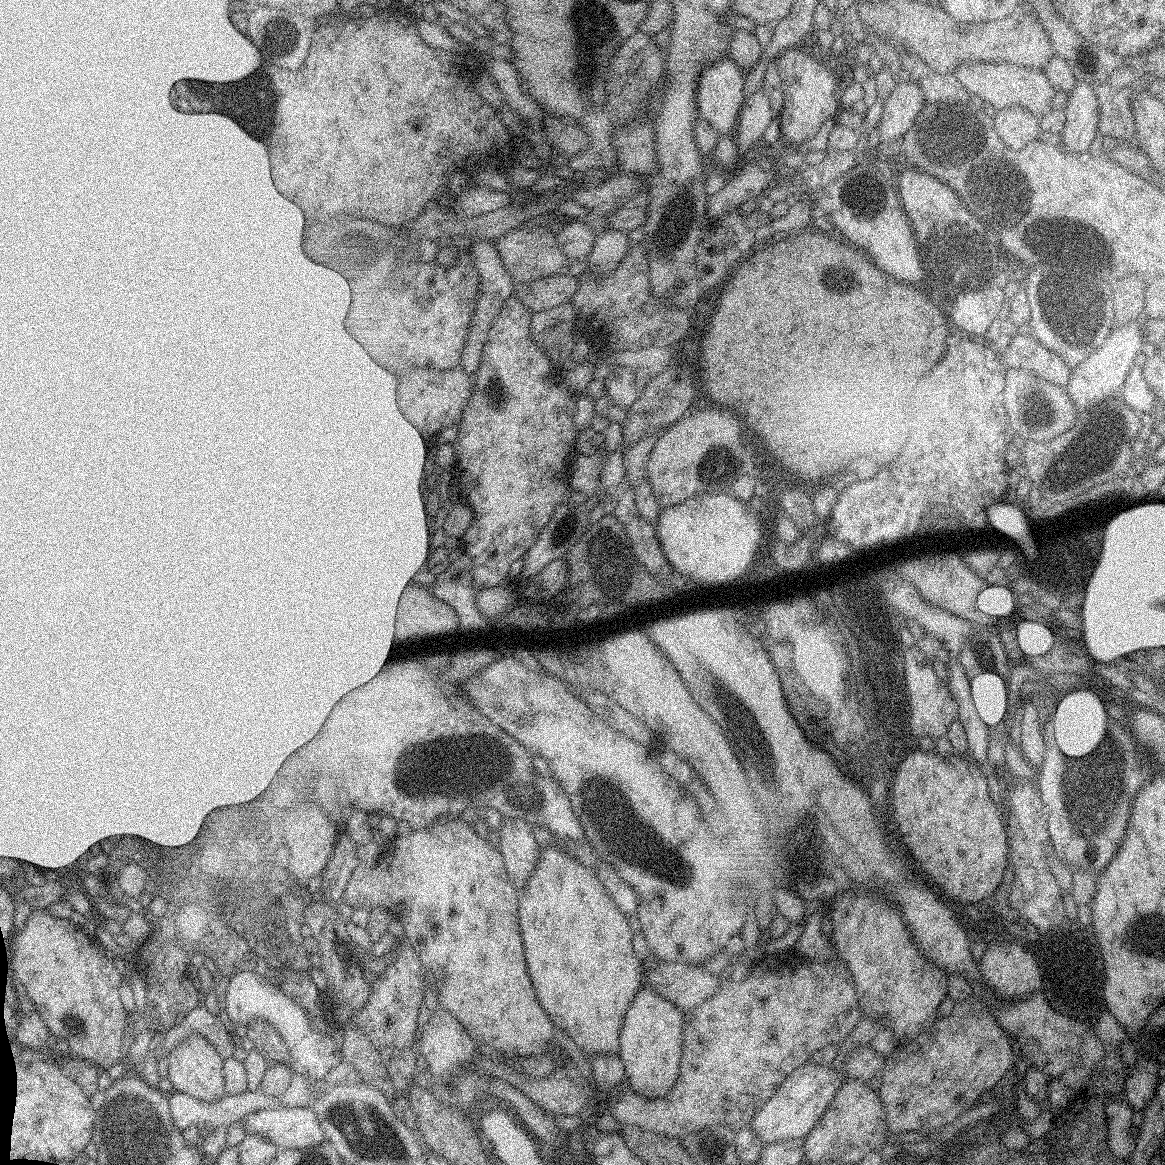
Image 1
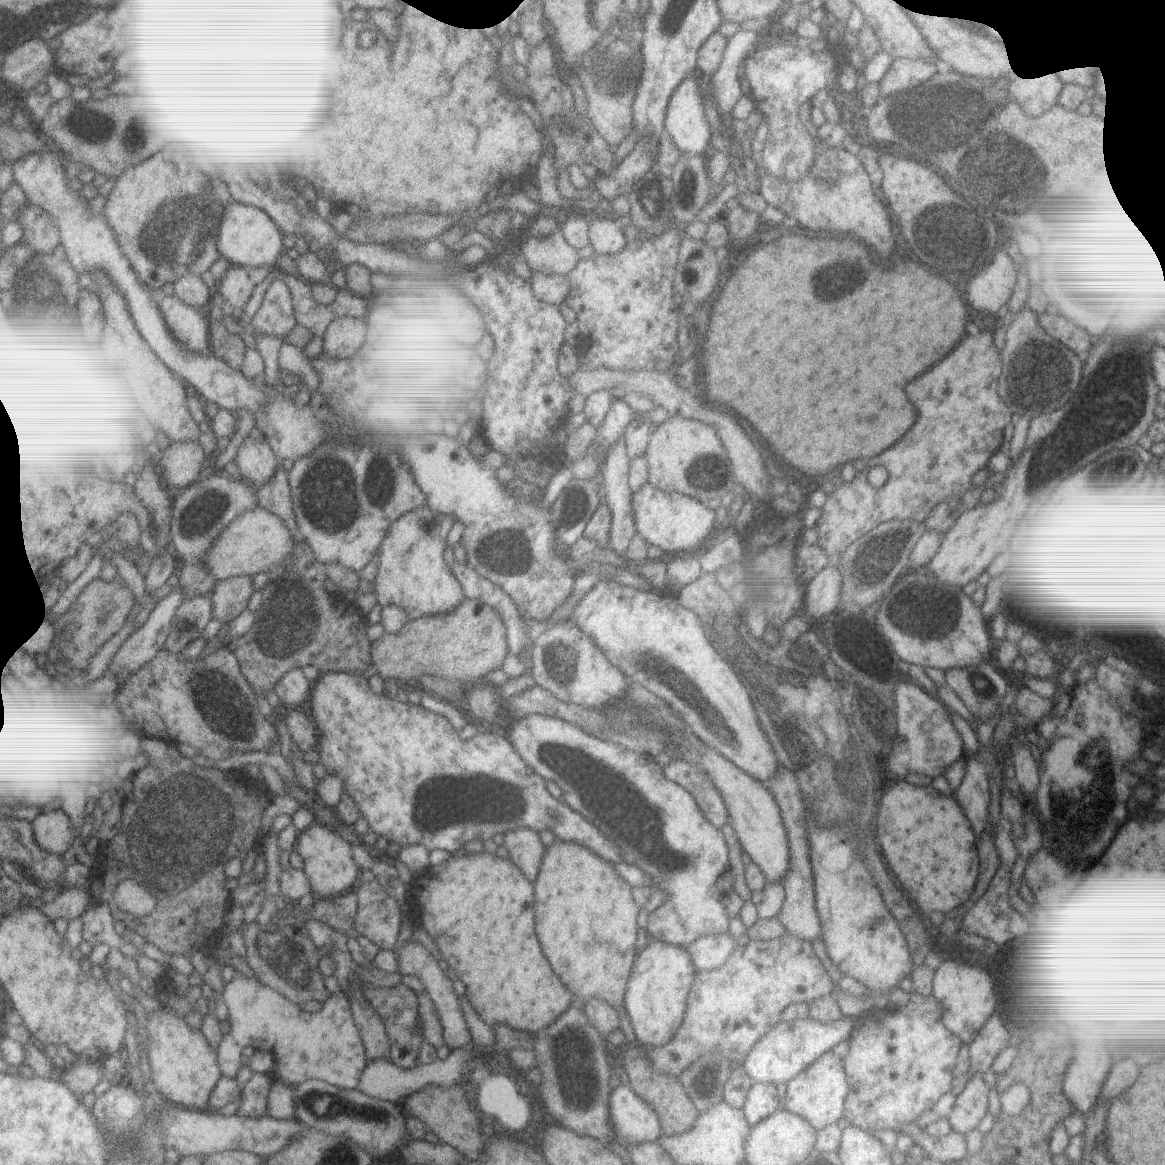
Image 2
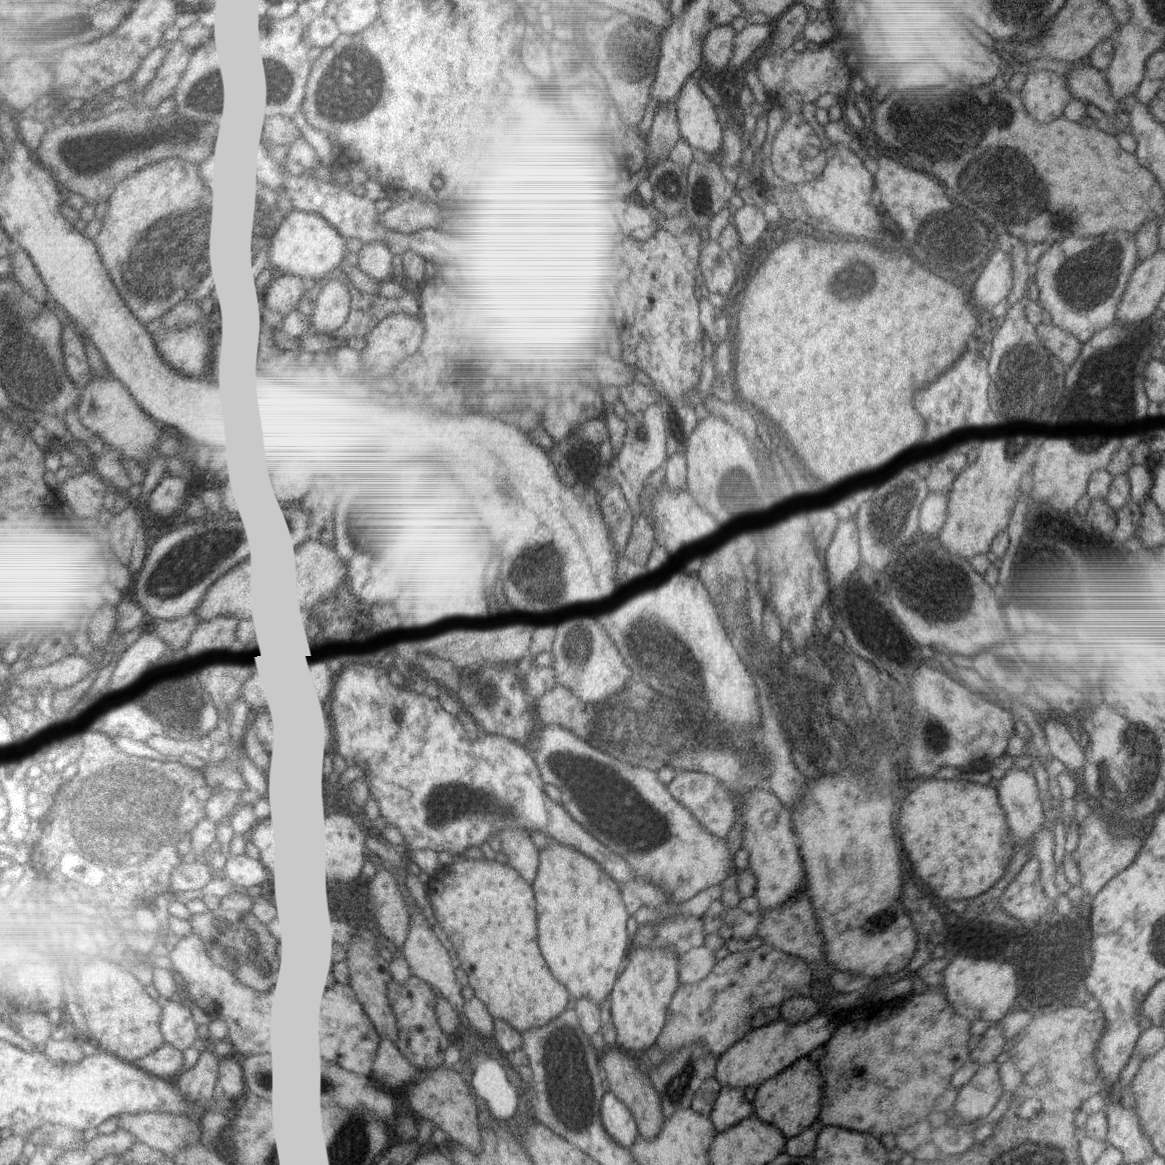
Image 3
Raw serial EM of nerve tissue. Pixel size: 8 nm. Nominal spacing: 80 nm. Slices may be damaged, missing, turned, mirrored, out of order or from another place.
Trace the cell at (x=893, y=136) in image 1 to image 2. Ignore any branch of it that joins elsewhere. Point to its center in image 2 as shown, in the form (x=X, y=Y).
(x=905, y=73)

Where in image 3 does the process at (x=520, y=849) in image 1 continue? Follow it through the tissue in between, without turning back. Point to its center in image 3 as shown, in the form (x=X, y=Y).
(x=522, y=854)

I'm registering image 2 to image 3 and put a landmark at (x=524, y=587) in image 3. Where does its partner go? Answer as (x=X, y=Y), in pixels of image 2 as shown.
(x=485, y=561)

